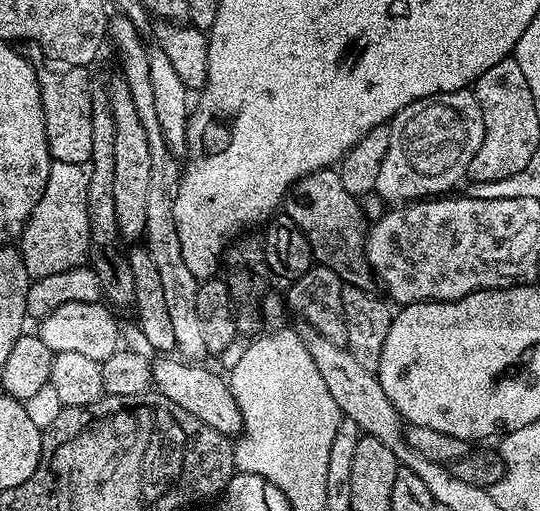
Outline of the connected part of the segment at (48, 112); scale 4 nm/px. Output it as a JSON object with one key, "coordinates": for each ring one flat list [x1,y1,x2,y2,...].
{"coordinates":[[66,66,57,72,54,68,37,69,38,85,42,91,44,126,48,134,51,161,89,164,92,154,92,98,90,76,85,67]]}

